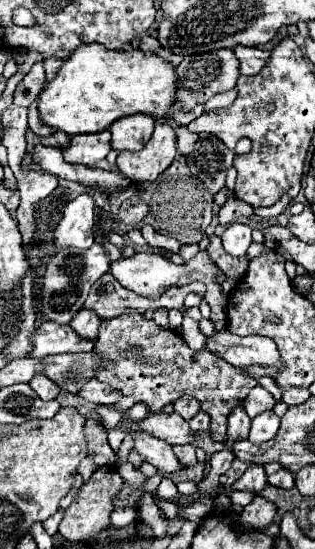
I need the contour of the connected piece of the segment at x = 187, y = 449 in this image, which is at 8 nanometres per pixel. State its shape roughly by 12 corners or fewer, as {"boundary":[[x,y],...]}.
{"boundary":[[193,444],[173,446],[183,466],[195,464]]}

